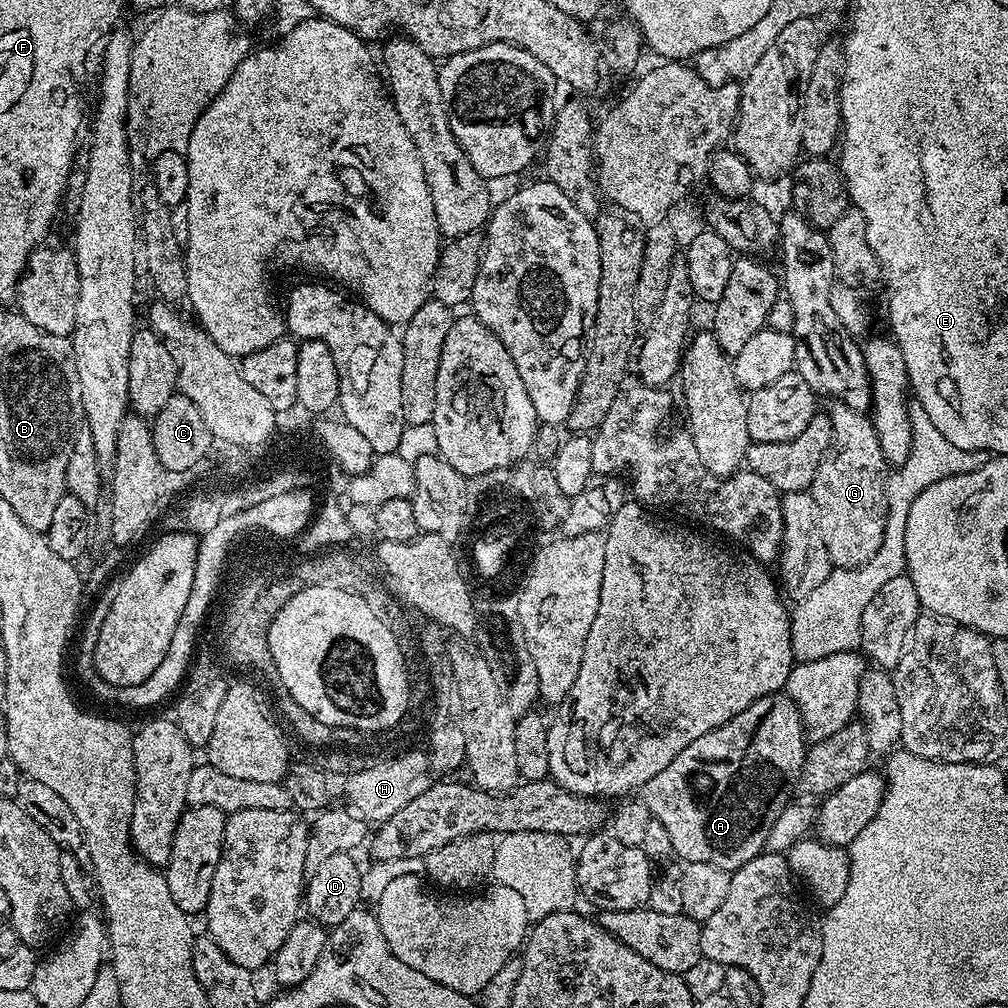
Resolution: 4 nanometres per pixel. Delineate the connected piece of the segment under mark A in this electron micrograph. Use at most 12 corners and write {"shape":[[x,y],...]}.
{"shape":[[787,691],[694,738],[638,796],[673,853],[764,851],[809,747]]}

